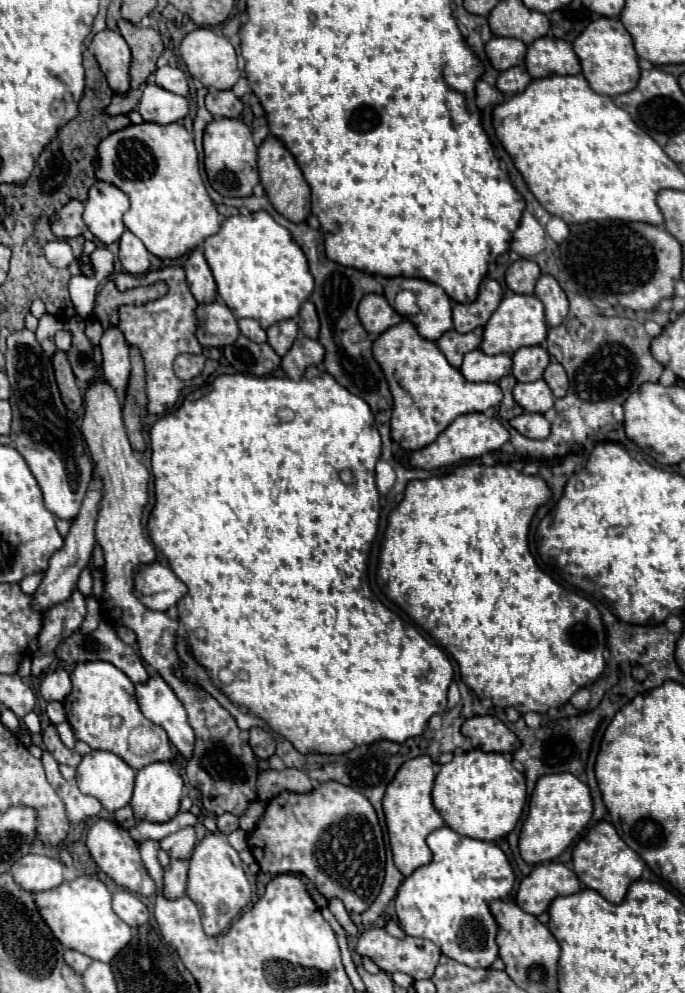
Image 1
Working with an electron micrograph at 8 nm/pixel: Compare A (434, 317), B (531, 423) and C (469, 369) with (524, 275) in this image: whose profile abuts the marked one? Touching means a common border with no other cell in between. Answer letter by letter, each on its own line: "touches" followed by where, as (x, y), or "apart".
A: apart
B: apart
C: apart

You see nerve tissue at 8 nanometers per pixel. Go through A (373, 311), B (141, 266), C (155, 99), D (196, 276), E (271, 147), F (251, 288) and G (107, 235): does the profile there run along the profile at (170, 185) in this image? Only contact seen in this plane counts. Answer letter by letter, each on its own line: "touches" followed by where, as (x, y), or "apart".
A: apart
B: touches (140, 240)
C: touches (162, 124)
D: touches (192, 250)
E: apart
F: touches (212, 234)
G: touches (122, 192)

